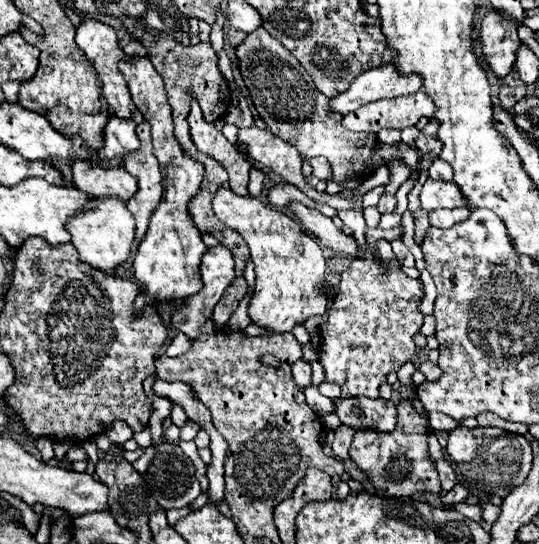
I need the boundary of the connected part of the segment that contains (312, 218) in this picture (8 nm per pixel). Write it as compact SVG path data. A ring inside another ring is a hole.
M292 203L292 213L300 219L300 223L304 225L304 229L314 235L318 239L320 245L328 247L330 251L336 251L336 253L344 253L344 255L350 255L350 257L364 257L364 251L356 245L354 237L348 237L344 235L334 223L330 217L322 215L320 211L316 209L310 209L302 203Z

